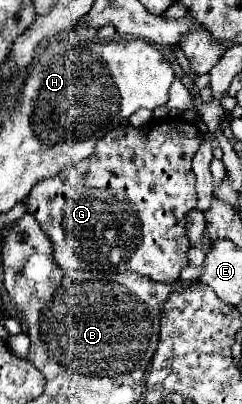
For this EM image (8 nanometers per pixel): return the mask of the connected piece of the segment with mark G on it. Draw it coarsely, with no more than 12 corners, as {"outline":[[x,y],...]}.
{"outline":[[187,119],[117,125],[39,181],[65,271],[173,283],[197,205]]}

